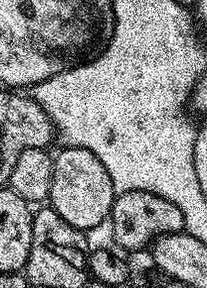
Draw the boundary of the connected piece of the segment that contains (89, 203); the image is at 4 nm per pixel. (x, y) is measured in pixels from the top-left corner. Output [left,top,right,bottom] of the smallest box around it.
[47,147,117,230]

